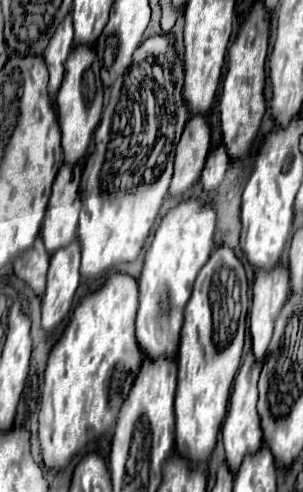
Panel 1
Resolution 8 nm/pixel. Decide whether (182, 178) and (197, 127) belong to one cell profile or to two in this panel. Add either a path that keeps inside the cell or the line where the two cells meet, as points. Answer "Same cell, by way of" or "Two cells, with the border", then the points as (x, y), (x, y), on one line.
Same cell, by way of (197, 163)

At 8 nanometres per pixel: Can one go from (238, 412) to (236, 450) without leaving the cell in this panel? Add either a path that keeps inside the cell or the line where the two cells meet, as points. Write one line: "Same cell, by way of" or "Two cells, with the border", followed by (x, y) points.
Same cell, by way of (237, 431)

